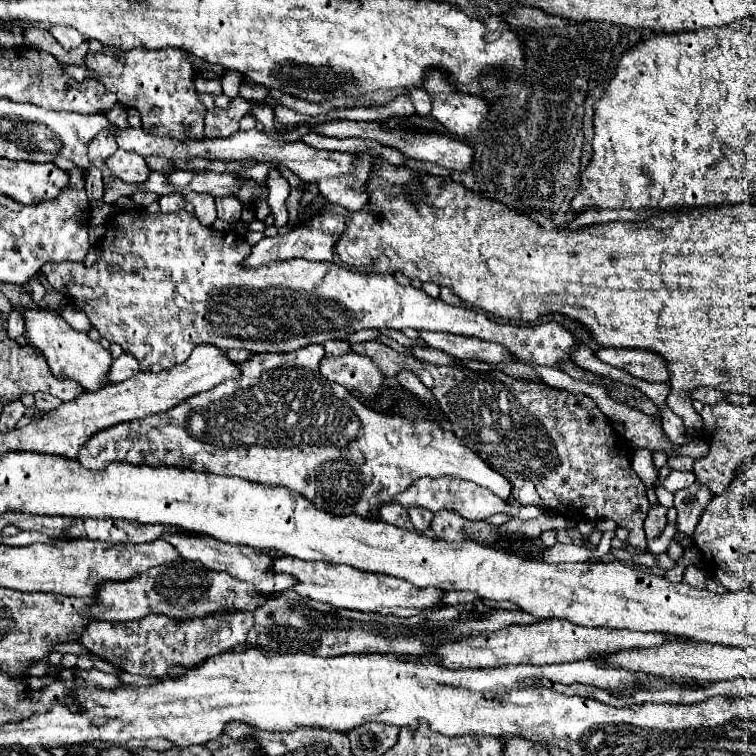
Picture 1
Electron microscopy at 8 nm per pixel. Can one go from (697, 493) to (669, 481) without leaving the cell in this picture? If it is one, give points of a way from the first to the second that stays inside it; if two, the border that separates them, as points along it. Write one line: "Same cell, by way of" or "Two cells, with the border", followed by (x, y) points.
Two cells, with the border (674, 494), (697, 481)

